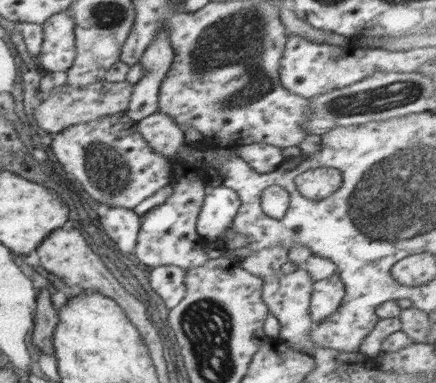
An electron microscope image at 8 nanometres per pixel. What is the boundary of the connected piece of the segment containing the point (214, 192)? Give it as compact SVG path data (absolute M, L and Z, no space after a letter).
M224 183L218 187L208 187L197 218L199 236L206 241L221 241L224 229L232 226L240 205L241 200L234 189Z

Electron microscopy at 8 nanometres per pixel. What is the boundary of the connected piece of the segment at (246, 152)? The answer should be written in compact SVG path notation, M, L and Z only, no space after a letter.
M263 142L242 145L238 148L237 155L242 157L254 170L268 173L283 160L283 149Z

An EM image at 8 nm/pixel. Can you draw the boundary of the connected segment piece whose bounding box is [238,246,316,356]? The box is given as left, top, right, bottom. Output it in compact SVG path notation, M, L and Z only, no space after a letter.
M270 246L256 251L256 254L240 260L240 267L250 274L263 279L262 300L268 306L280 323L278 338L290 345L290 347L313 356L316 344L310 340L310 331L314 327L310 316L311 292L313 289L312 277L304 268L298 268L292 273L282 273L284 264L289 261L288 252L283 246Z

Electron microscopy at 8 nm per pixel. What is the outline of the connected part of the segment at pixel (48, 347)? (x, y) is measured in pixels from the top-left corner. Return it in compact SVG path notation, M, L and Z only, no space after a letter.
M46 288L38 293L36 299L36 318L32 342L44 353L54 355L53 334L58 323L58 310L54 308L50 292Z

